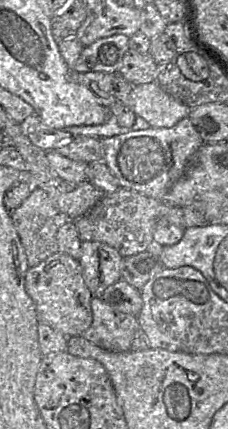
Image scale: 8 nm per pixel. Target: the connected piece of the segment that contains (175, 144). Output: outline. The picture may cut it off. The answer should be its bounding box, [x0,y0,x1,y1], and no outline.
[100,117,203,201]

